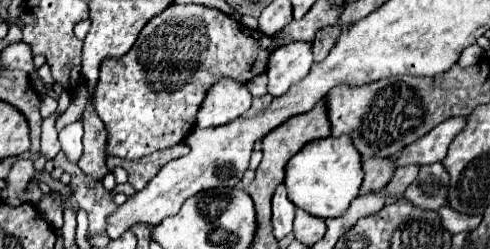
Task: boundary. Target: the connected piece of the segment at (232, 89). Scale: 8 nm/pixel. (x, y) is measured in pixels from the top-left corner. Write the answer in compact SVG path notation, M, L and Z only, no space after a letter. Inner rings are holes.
M221 79L215 83L197 115L197 127L217 127L241 117L251 107L251 93L245 85Z

